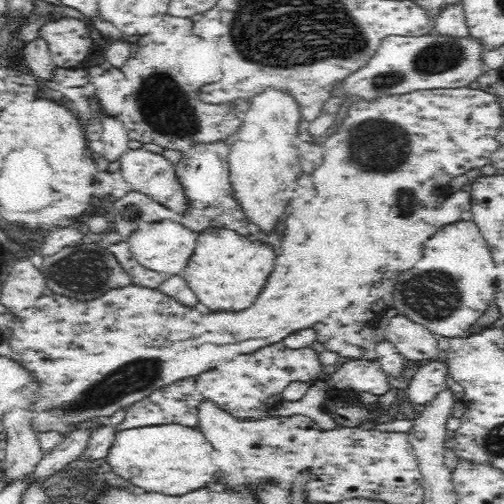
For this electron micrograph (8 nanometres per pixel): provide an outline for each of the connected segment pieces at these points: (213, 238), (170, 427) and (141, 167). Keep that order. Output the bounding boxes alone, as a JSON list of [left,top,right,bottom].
[[179,226,272,310],[105,423,218,496],[116,148,187,212]]

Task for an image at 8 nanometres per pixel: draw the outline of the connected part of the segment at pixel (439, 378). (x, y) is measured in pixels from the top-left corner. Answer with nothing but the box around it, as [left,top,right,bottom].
[402,359,447,404]

